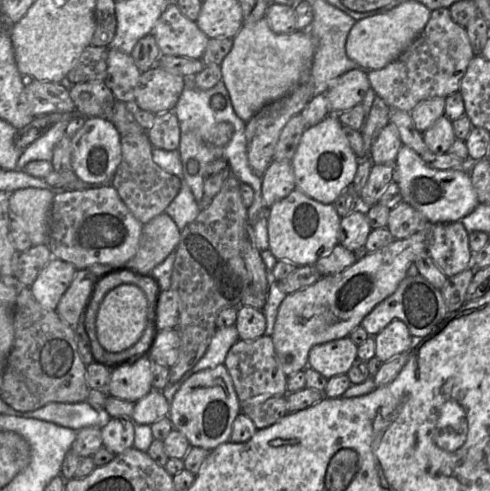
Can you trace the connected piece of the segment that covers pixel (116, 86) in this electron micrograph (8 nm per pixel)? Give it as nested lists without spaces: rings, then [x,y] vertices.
[[[108,48],[107,71],[103,82],[112,91],[116,100],[133,105],[134,89],[141,73],[131,54]]]

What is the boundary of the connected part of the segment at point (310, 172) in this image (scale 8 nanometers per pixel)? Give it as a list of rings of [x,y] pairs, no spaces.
[[[329,114],[317,125],[306,128],[291,160],[296,189],[323,204],[333,204],[343,189],[352,184],[360,162],[343,134],[342,124],[339,122],[337,115]]]

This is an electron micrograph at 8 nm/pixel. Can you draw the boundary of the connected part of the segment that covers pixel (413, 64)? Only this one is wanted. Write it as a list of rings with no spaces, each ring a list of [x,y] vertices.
[[[437,8],[431,11],[423,31],[394,61],[382,69],[368,70],[367,74],[371,88],[391,109],[410,113],[423,100],[434,97],[446,98],[459,91],[460,82],[474,56],[465,27],[454,22],[449,8]]]

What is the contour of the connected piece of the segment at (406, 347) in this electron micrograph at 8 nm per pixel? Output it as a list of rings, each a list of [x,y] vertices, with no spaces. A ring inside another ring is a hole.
[[[393,320],[375,336],[375,356],[387,362],[401,353],[409,352],[415,341],[404,322]]]

